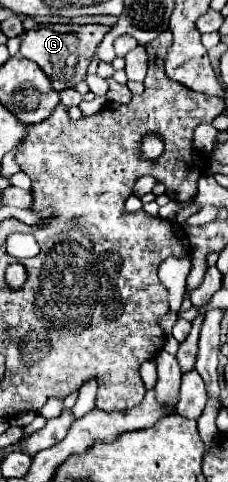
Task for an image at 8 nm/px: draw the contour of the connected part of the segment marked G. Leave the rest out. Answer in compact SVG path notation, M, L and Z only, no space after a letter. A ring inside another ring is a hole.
M38 24L36 28L24 32L20 56L36 62L50 78L52 86L60 92L64 88L74 88L86 78L86 68L92 60L92 54L108 32L110 26L106 24Z

